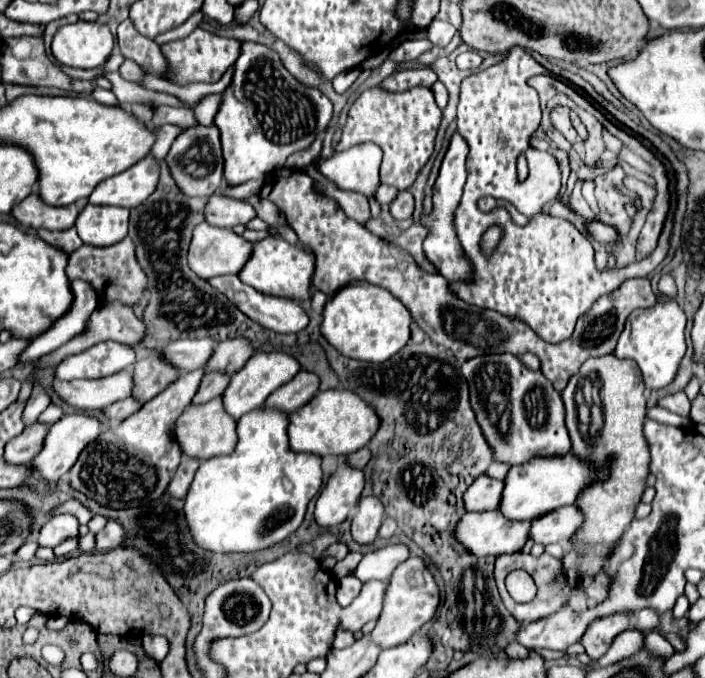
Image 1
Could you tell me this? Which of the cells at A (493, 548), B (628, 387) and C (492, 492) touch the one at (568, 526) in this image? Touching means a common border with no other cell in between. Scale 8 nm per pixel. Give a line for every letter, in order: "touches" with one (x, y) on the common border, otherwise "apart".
A: touches (528, 529)
B: touches (580, 524)
C: apart

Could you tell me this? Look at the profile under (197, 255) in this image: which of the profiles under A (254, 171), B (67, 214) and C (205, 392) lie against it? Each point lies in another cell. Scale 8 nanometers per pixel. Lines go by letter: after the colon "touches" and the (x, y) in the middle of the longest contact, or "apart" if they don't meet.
A: apart
B: apart
C: apart

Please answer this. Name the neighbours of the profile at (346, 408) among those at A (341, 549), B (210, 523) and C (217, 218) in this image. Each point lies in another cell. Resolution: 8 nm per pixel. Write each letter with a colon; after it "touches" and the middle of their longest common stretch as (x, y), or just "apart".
A: apart
B: touches (292, 448)
C: apart

